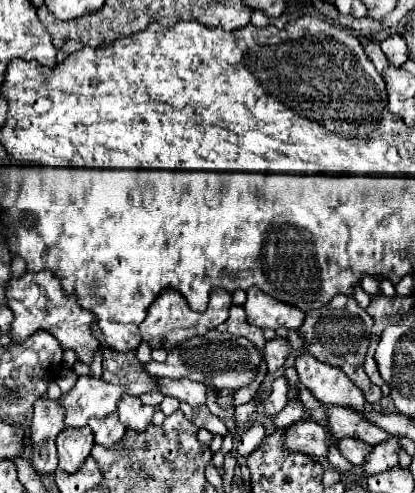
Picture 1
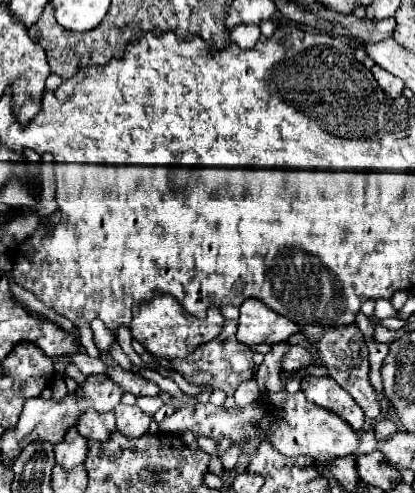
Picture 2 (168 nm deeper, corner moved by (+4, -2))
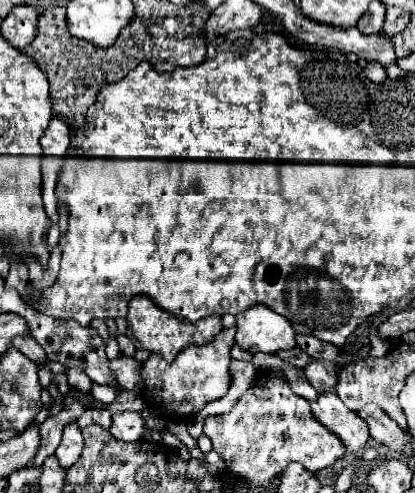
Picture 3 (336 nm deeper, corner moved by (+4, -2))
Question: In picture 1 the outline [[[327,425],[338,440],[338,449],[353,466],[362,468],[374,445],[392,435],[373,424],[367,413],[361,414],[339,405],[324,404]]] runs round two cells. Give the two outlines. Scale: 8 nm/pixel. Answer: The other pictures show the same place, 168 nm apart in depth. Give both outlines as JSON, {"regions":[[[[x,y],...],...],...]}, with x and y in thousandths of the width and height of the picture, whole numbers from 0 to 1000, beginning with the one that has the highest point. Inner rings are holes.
{"regions":[[[[781,819],[781,824],[788,862],[810,892],[848,888],[901,905],[945,886],[911,862],[899,860],[884,838],[858,838],[817,822]]],[[[831,888],[814,892],[814,911],[822,923],[834,927],[851,945],[872,949],[882,941],[884,927],[899,913],[899,905],[870,892],[853,892],[848,888]]]]}

